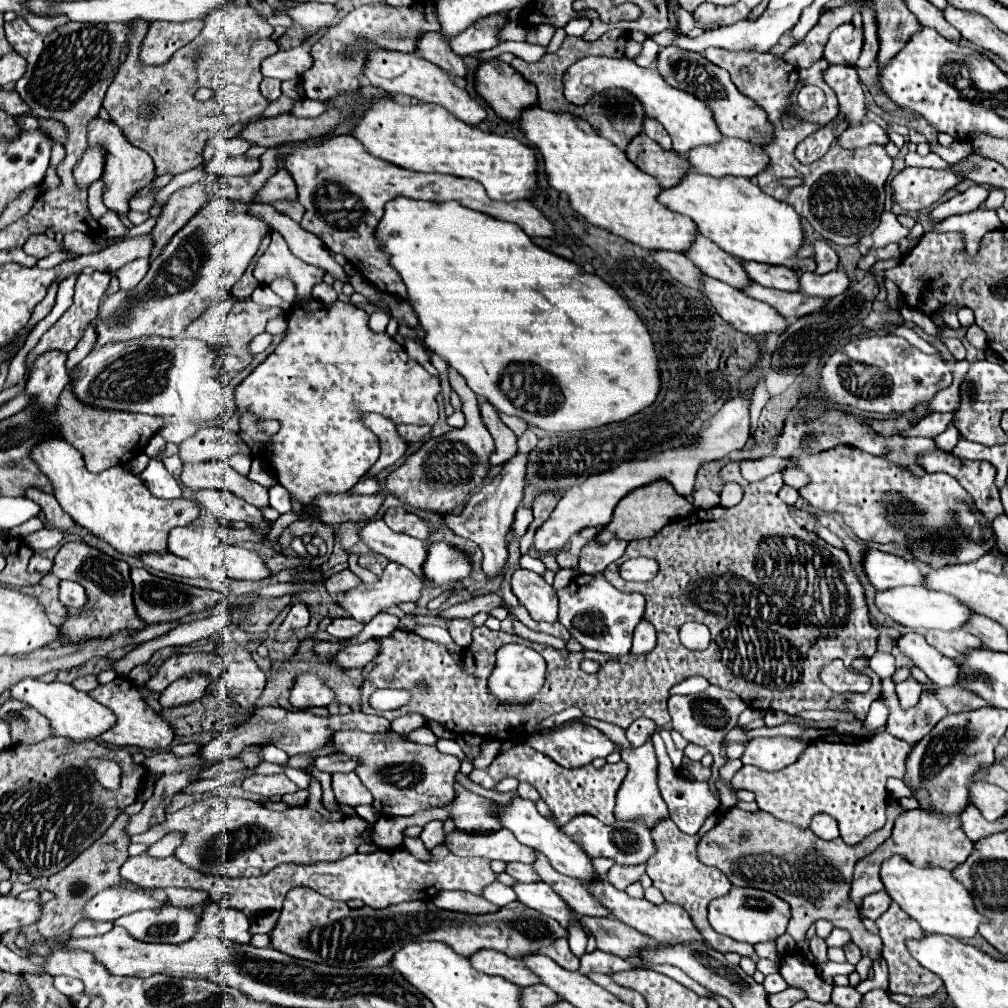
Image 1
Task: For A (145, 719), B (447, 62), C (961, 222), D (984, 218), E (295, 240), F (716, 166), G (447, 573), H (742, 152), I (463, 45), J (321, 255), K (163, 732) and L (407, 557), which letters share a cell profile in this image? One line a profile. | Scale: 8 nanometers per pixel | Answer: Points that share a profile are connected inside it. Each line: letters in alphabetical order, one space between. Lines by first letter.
A K
B
C D
E J
F H
G
I
L

